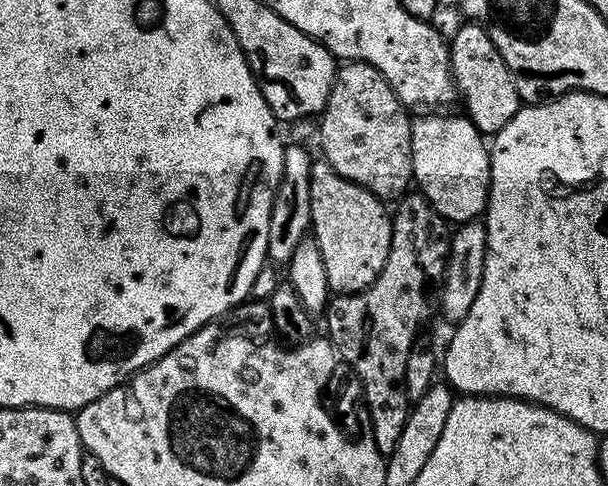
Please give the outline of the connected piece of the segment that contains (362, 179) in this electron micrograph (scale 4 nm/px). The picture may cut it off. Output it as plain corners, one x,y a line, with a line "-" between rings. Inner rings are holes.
344,62
336,70
329,101
318,120
322,158
341,177
364,187
370,195
384,201
398,200
413,183
411,120
408,108
376,67

